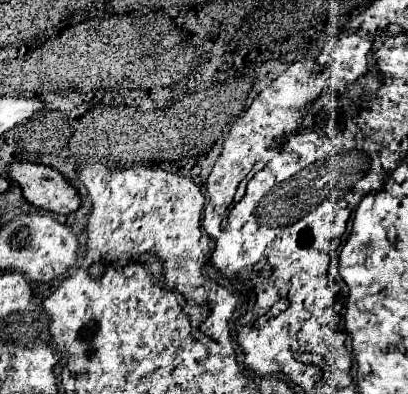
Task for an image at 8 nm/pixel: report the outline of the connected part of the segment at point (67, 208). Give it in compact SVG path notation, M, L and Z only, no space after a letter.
M15 161L9 165L9 177L21 185L23 197L35 207L59 215L75 213L81 207L77 189L51 167Z

